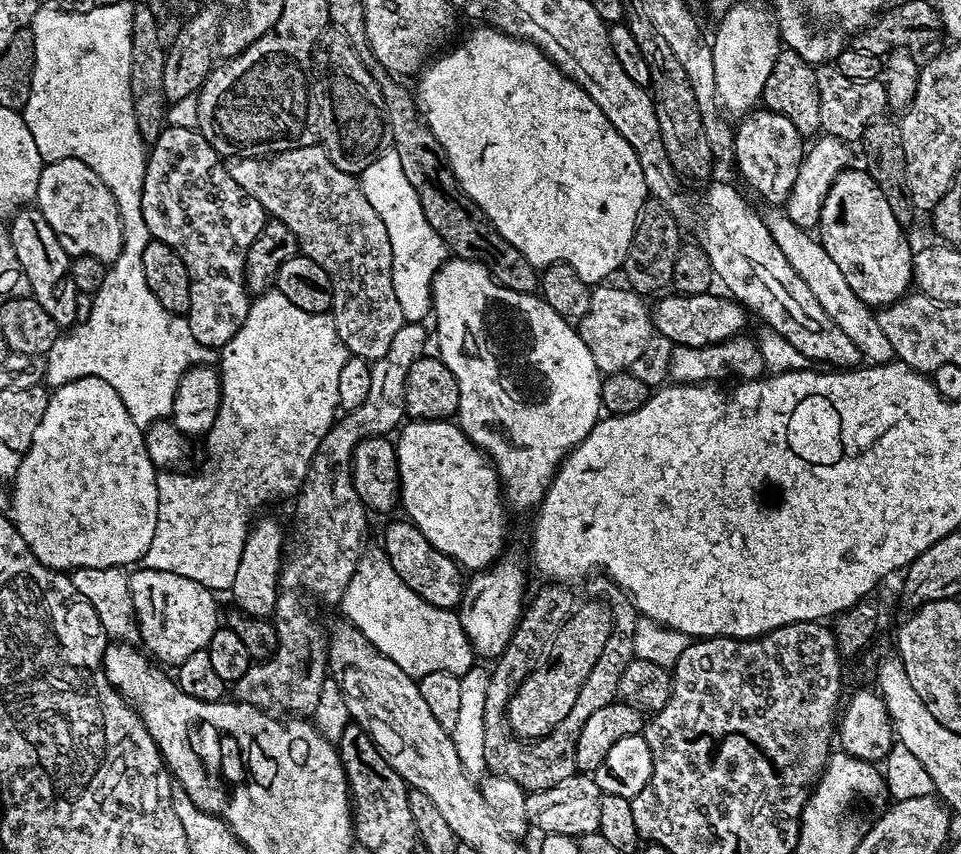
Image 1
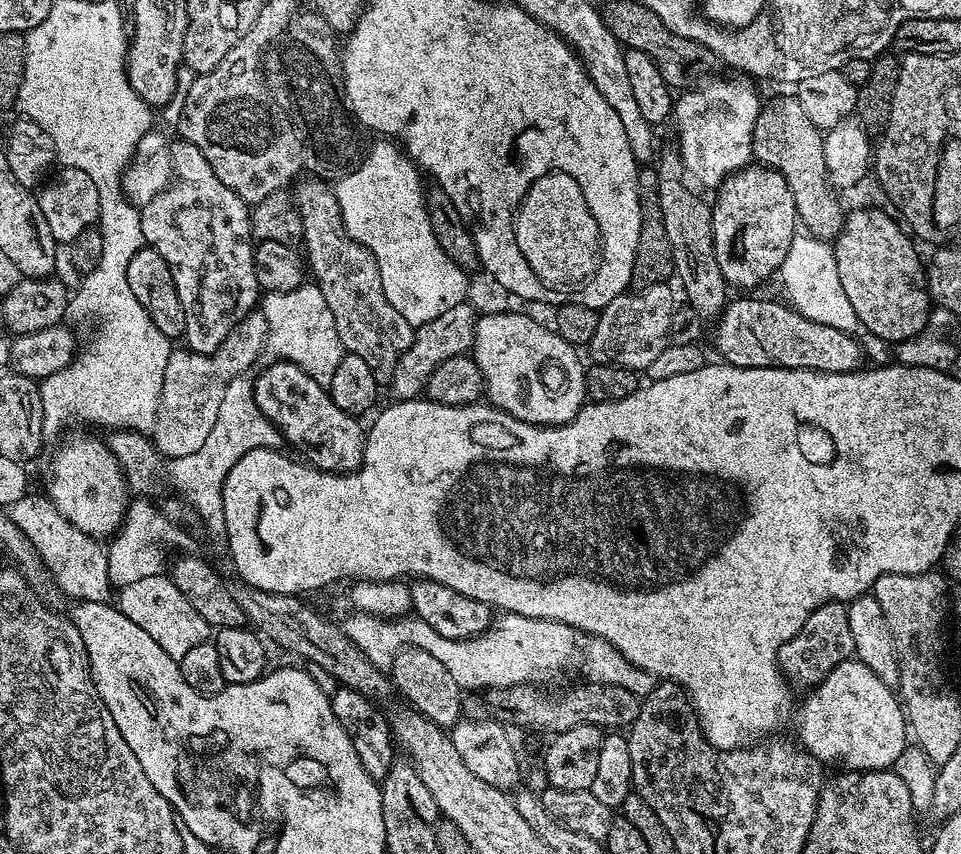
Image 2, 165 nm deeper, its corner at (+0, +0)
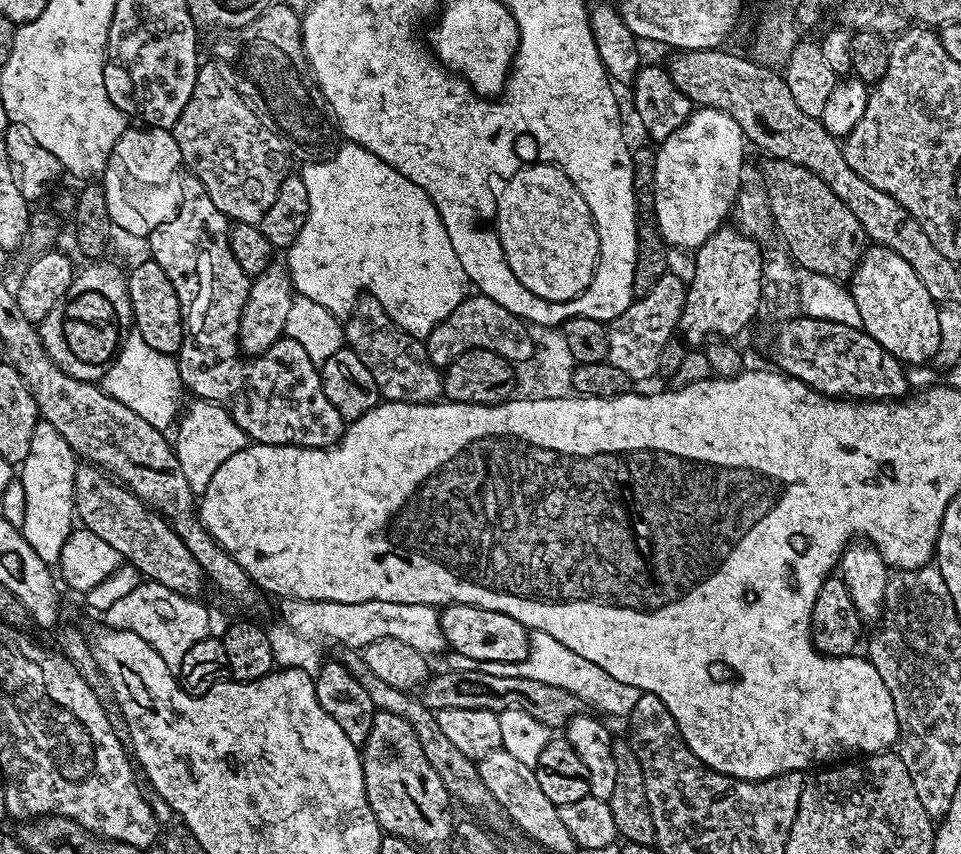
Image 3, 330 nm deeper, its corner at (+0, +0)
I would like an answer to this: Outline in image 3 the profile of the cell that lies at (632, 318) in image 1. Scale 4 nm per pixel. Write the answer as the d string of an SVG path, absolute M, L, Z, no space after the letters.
M669 270L665 272L662 278L658 278L658 282L650 290L650 294L645 296L637 296L625 312L618 314L618 318L614 318L608 324L608 360L614 366L618 366L618 370L622 370L622 374L626 374L629 381L653 379L659 370L659 359L662 355L662 348L666 342L677 335L680 327L680 315L684 309L686 302L686 280L680 276L675 276L675 271Z

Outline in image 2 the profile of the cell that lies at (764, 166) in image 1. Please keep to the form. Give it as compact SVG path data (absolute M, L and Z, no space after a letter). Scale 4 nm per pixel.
M753 163L738 172L732 173L715 193L716 204L711 205L712 233L714 234L714 254L718 258L718 266L725 280L733 289L756 288L763 280L768 280L779 273L791 240L798 233L794 194L790 194L790 186L786 186L786 178L772 168Z

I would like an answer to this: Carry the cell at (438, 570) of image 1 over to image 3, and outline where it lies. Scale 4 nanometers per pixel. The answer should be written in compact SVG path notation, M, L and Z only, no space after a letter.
M449 604L440 612L440 621L448 648L458 654L466 654L466 658L477 660L481 666L515 666L528 656L529 629L522 622L510 618L510 614L502 614L498 610L482 610L469 604Z

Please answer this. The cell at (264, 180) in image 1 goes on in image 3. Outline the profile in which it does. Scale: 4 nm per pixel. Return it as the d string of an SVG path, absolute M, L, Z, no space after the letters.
M371 294L361 295L356 301L352 315L347 317L344 324L344 339L347 347L352 348L358 358L362 358L374 382L378 382L378 390L384 400L435 404L444 396L441 369L430 362L425 341L400 329Z

